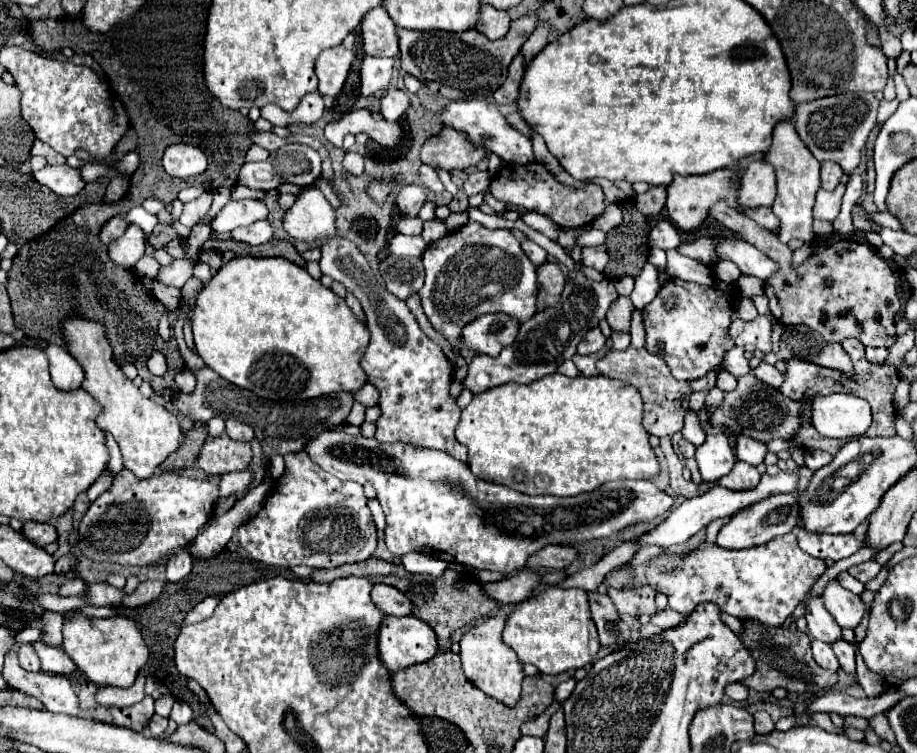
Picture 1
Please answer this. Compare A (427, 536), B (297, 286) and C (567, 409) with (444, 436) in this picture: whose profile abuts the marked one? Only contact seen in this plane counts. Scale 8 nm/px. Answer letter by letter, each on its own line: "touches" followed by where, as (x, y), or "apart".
A: touches (421, 447)
B: touches (364, 351)
C: touches (458, 441)

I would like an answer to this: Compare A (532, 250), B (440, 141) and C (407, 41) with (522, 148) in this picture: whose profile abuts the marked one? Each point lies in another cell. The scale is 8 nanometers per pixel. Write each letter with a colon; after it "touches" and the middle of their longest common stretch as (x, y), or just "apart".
A: apart
B: touches (466, 138)
C: touches (470, 99)

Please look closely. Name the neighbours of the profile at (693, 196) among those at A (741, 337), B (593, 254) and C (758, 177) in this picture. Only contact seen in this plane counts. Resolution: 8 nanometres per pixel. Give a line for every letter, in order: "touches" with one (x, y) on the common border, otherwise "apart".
A: apart
B: apart
C: touches (736, 197)

